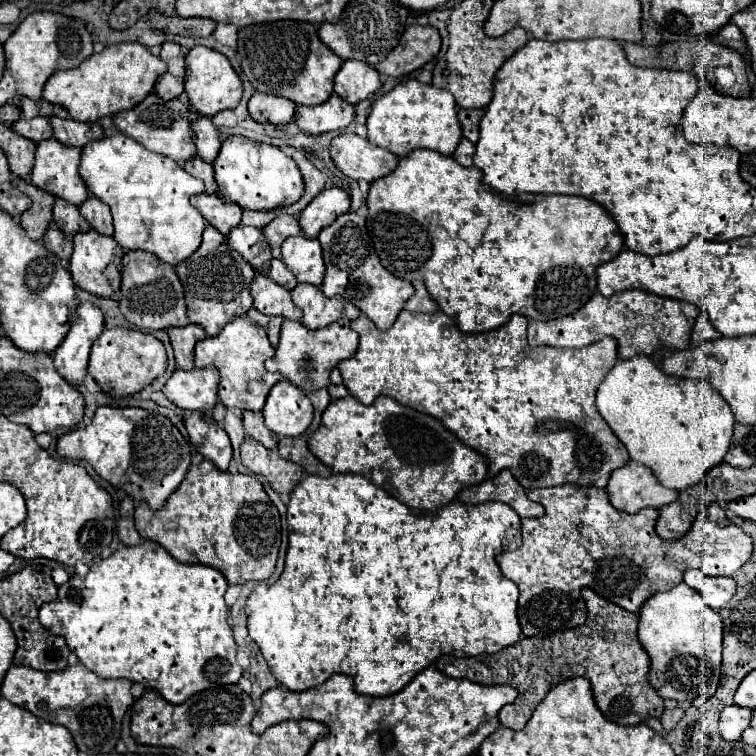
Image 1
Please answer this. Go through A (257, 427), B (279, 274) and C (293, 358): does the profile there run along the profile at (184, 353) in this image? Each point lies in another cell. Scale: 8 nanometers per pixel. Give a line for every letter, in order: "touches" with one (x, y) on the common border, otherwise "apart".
A: apart
B: apart
C: apart

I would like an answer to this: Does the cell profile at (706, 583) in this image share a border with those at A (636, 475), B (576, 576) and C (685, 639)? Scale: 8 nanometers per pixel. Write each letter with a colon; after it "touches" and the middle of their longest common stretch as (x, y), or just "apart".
A: apart
B: touches (703, 573)
C: touches (700, 596)

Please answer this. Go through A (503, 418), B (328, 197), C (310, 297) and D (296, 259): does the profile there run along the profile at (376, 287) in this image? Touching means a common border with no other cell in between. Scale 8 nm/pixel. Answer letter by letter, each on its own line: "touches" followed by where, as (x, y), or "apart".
A: touches (375, 324)
B: touches (331, 222)
C: touches (342, 298)
D: touches (323, 261)

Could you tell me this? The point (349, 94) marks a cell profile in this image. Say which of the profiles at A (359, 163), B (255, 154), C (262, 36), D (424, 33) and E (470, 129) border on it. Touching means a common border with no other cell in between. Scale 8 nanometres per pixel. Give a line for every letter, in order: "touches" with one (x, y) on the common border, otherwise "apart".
A: apart
B: apart
C: touches (335, 76)
D: touches (379, 72)
E: apart

